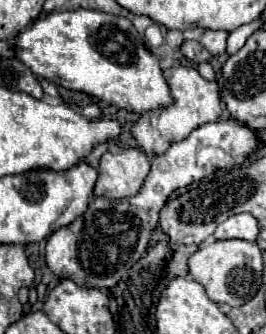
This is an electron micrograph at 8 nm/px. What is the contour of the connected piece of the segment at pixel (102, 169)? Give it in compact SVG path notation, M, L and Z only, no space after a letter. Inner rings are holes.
M123 148L119 152L105 152L99 164L99 178L95 196L127 198L135 196L149 174L149 158L137 148Z

